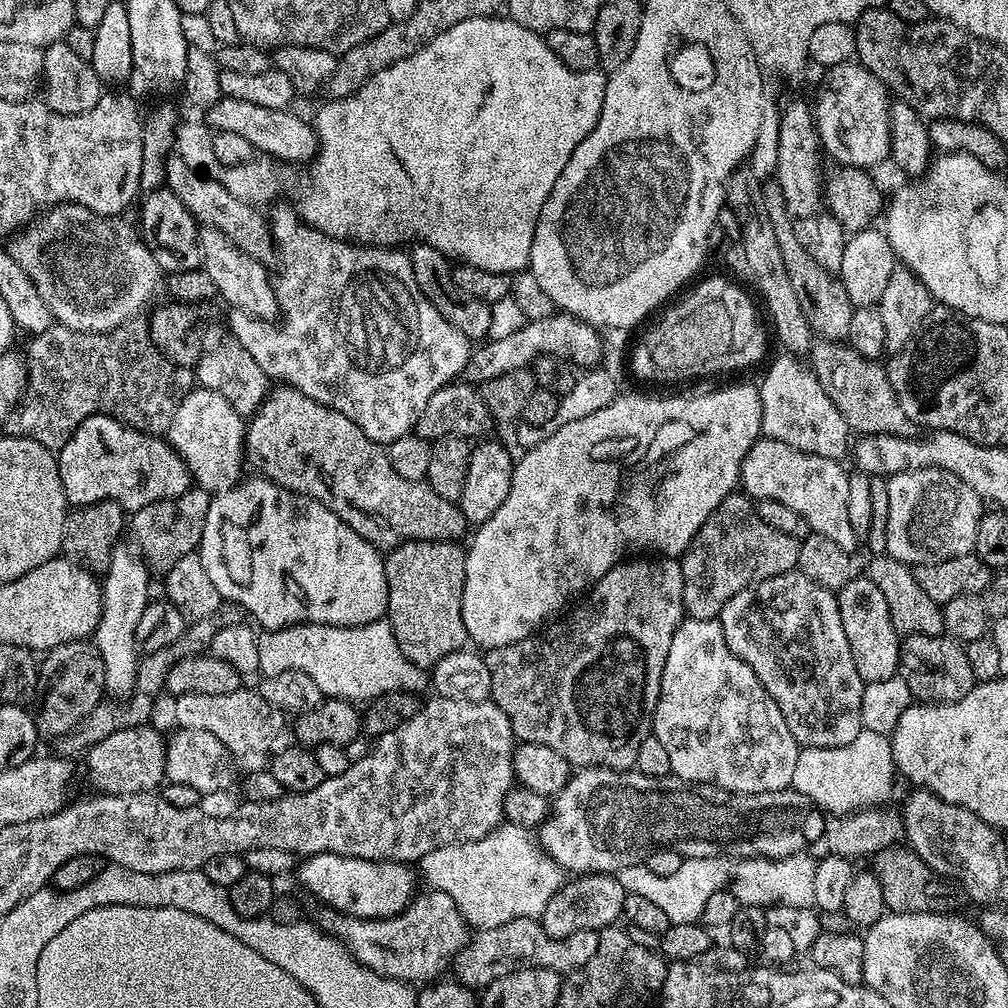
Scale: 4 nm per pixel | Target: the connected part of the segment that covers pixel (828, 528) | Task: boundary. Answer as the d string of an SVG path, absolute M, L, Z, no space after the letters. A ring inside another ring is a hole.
M761 438L742 462L739 487L743 495L753 501L773 500L782 502L782 506L790 506L794 514L806 518L811 531L826 534L826 538L838 542L842 550L855 553L858 537L854 534L854 526L850 526L846 507L848 472L844 466L839 460L794 450L786 446L786 442Z

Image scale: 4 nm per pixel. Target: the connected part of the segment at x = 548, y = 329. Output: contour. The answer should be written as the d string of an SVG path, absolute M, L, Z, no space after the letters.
M553 314L541 320L529 320L524 327L514 330L514 334L497 340L489 339L473 347L462 376L467 383L479 386L498 378L498 374L510 374L510 370L527 368L535 365L539 356L558 356L580 370L595 368L604 356L604 344L600 341L601 333L593 324L579 320L577 316Z

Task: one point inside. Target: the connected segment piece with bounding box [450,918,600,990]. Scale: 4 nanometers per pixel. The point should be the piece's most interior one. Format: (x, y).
(521, 943)

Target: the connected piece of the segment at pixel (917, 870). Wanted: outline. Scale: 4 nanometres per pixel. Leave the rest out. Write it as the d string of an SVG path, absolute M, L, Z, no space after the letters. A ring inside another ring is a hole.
M907 846L883 848L870 860L870 871L882 885L882 898L886 898L889 913L922 914L923 912L951 913L966 904L964 889L951 879L934 871L917 852Z

